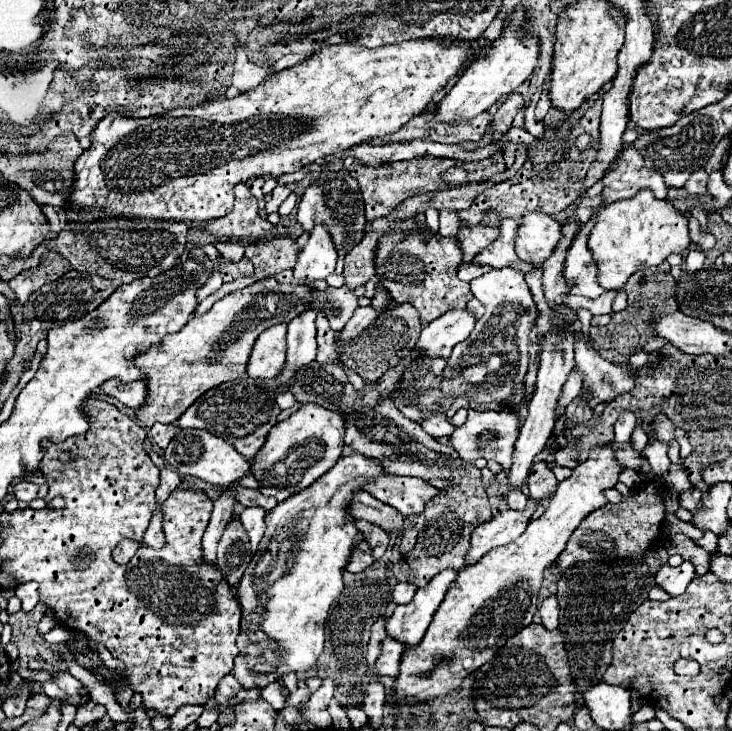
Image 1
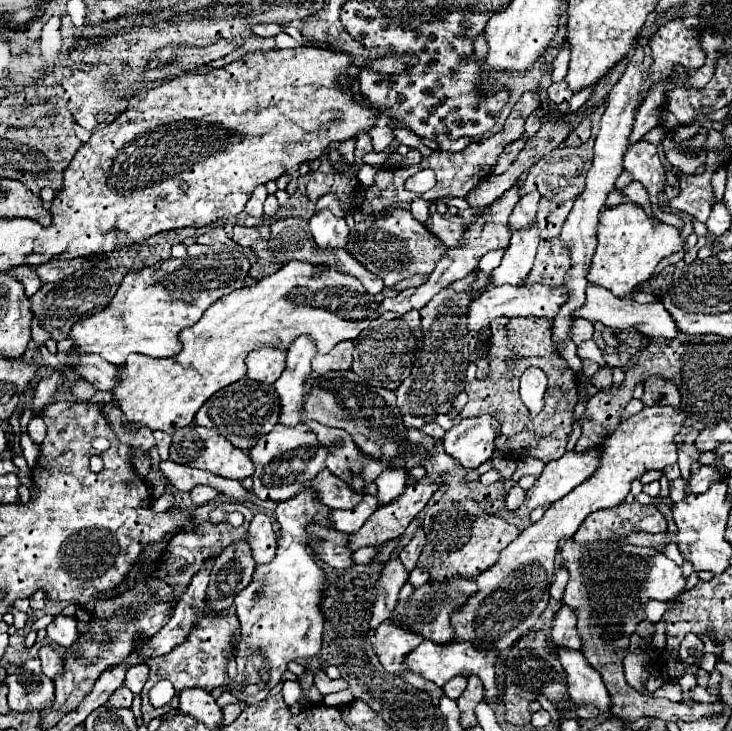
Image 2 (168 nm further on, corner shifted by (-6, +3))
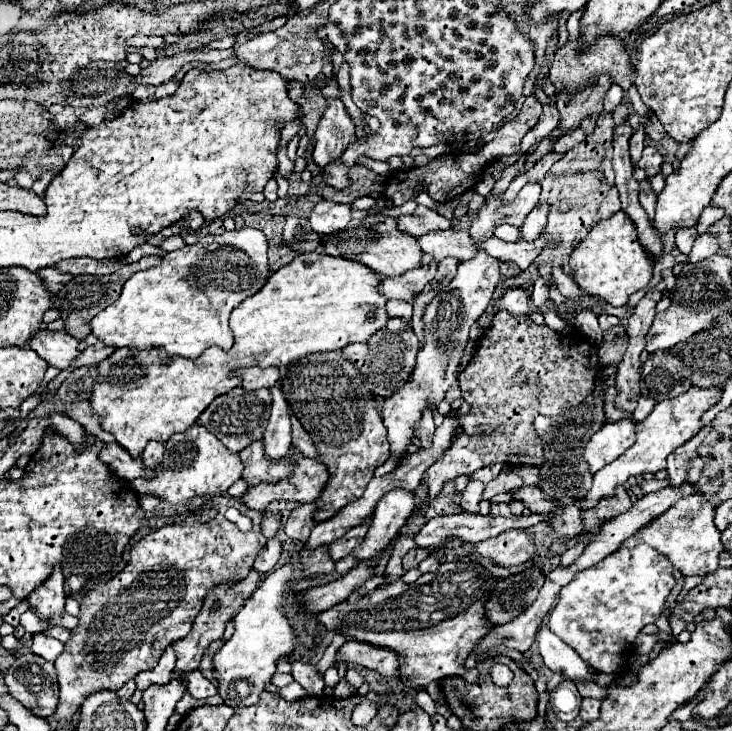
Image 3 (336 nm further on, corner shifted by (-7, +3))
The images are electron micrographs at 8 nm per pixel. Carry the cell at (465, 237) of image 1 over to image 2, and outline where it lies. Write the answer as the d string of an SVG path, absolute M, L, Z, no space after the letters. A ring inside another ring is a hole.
M432 214L426 222L426 228L436 234L446 246L464 246L466 224L462 216L452 214Z

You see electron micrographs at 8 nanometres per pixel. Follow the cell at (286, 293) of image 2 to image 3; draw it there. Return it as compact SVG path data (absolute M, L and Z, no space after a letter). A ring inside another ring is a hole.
M319 252L299 254L291 264L273 272L259 290L259 294L247 298L231 314L231 330L235 334L235 344L229 352L211 346L199 358L174 359L163 350L115 350L107 360L99 362L95 368L95 382L91 390L91 408L99 418L105 432L111 432L119 446L139 458L149 440L167 442L173 434L187 430L199 414L221 394L227 394L235 386L241 386L239 378L229 378L231 370L249 366L287 366L307 354L341 350L353 342L367 342L371 334L381 330L389 322L385 310L387 298L379 292L381 274L375 274L369 266L361 262L351 262L347 258L333 258Z

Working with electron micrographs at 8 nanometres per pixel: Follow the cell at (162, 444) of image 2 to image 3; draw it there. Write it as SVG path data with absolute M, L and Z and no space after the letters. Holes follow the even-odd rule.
M149 442L145 452L141 454L141 458L143 458L145 470L147 470L147 474L143 478L153 480L155 478L155 466L159 466L161 458L163 458L163 444L161 442Z

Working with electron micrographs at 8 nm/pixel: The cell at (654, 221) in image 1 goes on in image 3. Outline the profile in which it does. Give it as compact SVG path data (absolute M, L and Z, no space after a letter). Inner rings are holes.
M617 212L593 226L585 240L571 252L569 266L573 280L585 294L611 306L625 306L629 296L645 288L653 276L653 260L637 242L637 230L623 212Z

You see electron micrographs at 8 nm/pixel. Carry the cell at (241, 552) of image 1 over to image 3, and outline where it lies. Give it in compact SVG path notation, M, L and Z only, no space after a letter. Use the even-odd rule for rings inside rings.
M251 570L249 576L243 578L243 580L239 580L235 586L225 586L225 584L223 584L223 586L213 588L213 590L207 594L207 602L203 604L199 616L195 618L191 632L189 632L183 640L177 640L177 642L173 644L173 648L175 648L175 652L177 652L175 674L183 674L183 680L187 680L187 674L199 668L199 662L201 662L201 656L203 656L205 648L207 648L213 640L219 640L219 638L223 636L225 624L237 614L237 610L243 606L243 602L255 592L255 588L259 586L259 582L261 582L261 576L259 576L255 570Z

